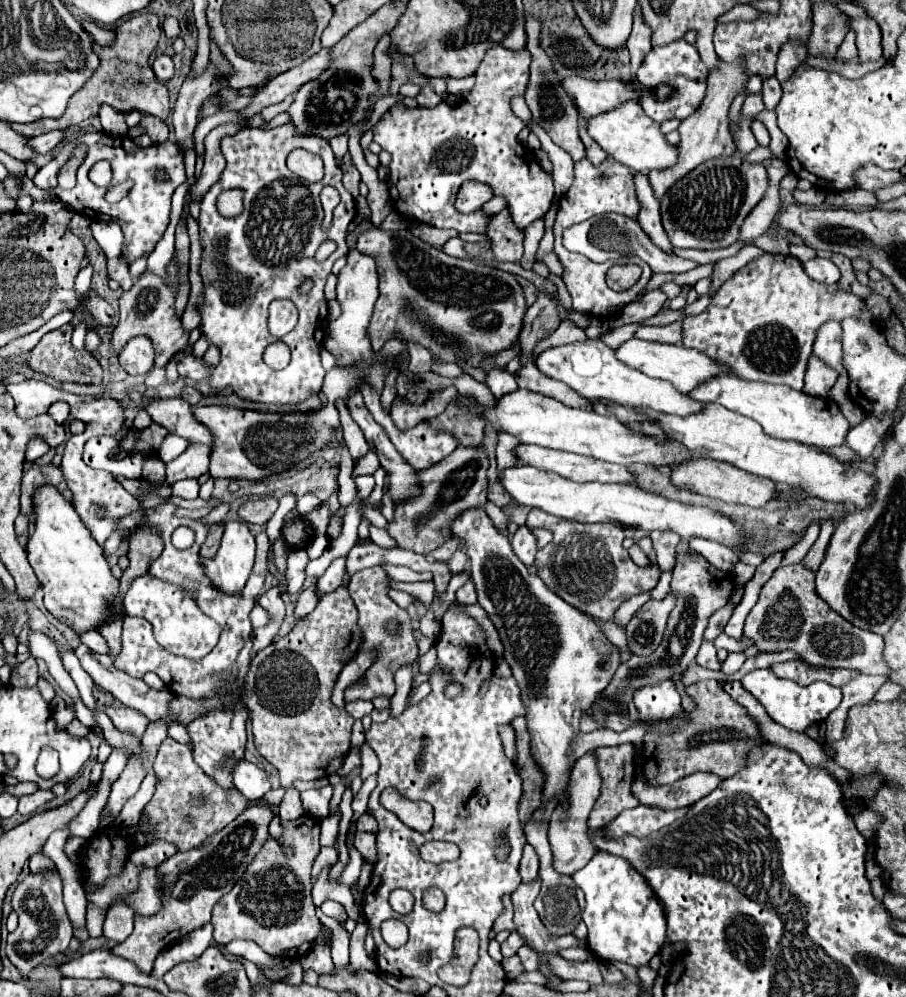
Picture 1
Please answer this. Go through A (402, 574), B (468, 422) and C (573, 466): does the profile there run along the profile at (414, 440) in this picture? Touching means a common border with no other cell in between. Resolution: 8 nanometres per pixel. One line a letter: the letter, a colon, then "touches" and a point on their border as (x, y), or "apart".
A: apart
B: touches (443, 431)
C: apart

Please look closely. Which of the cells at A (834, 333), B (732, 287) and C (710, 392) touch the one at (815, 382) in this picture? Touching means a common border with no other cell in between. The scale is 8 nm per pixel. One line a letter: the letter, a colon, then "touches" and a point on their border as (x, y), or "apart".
A: touches (825, 364)
B: touches (805, 371)
C: touches (813, 395)

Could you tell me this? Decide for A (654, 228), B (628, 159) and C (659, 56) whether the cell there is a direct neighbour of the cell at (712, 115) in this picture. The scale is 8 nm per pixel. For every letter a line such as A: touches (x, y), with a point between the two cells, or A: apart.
A: touches (651, 188)
B: touches (667, 166)
C: touches (701, 100)

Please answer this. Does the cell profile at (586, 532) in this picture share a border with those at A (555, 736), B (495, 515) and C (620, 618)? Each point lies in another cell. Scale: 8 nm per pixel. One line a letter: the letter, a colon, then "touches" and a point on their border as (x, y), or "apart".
A: touches (562, 598)
B: apart
C: touches (629, 598)

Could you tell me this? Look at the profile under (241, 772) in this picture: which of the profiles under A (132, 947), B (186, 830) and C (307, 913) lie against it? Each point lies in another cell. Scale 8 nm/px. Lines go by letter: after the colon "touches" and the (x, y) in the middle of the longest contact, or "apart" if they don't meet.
A: touches (264, 793)
B: touches (242, 793)
C: apart

